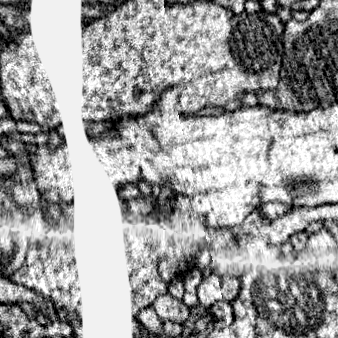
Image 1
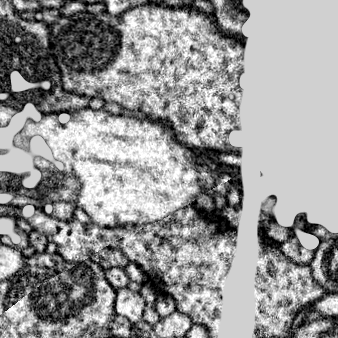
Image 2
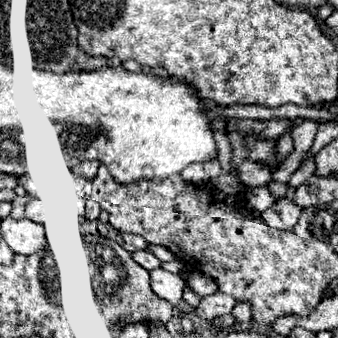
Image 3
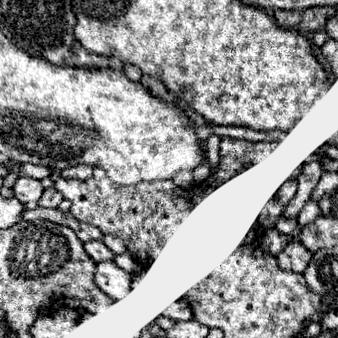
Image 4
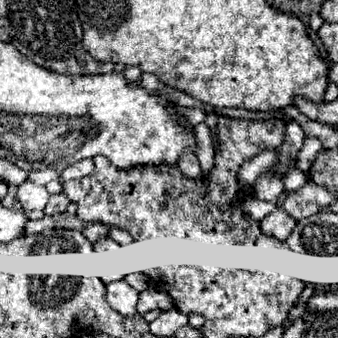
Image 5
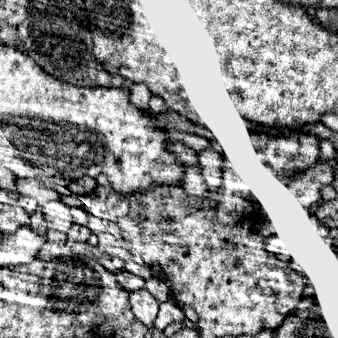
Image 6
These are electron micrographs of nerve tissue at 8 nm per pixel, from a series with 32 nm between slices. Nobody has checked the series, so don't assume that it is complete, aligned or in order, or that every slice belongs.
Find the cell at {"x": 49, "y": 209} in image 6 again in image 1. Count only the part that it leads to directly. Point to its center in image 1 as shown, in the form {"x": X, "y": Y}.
{"x": 321, "y": 241}

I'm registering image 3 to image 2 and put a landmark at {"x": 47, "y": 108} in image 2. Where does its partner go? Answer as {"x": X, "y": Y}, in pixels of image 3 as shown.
{"x": 65, "y": 66}

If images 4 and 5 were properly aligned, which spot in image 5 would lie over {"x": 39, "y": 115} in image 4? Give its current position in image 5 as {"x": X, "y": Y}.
{"x": 41, "y": 118}

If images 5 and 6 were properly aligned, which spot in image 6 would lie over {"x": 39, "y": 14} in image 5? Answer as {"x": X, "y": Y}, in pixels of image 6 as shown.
{"x": 55, "y": 24}

